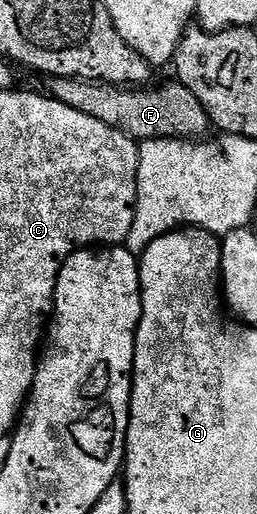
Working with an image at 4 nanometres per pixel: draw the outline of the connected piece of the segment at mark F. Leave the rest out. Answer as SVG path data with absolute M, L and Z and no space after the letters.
M57 76L49 79L47 83L49 88L47 88L47 91L52 99L62 102L82 114L90 114L90 118L98 118L98 122L106 122L106 126L119 128L121 132L125 132L137 142L174 140L177 138L204 138L207 137L204 135L207 134L208 128L210 129L210 121L202 102L198 102L198 98L194 98L194 94L190 94L190 90L186 90L186 86L182 86L178 82L164 84L161 88L152 88L153 86L135 88L119 84L102 84L91 80L71 80L70 78Z

